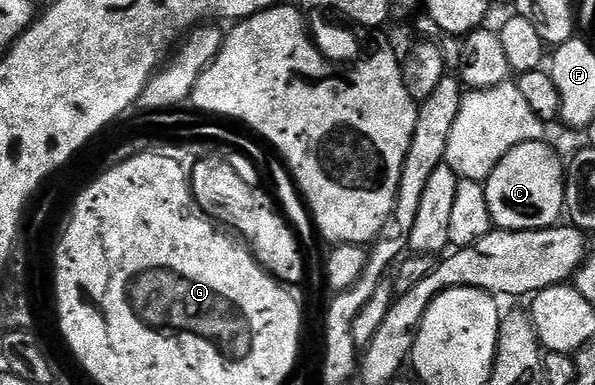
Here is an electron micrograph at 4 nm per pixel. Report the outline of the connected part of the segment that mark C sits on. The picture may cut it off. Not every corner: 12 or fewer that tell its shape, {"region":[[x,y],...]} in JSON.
{"region":[[541,140],[515,146],[484,181],[507,232],[554,227],[566,165]]}

